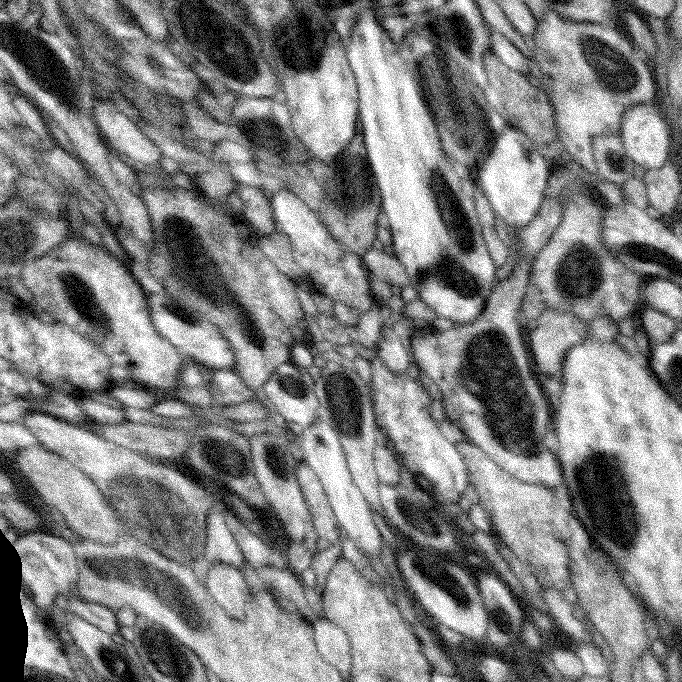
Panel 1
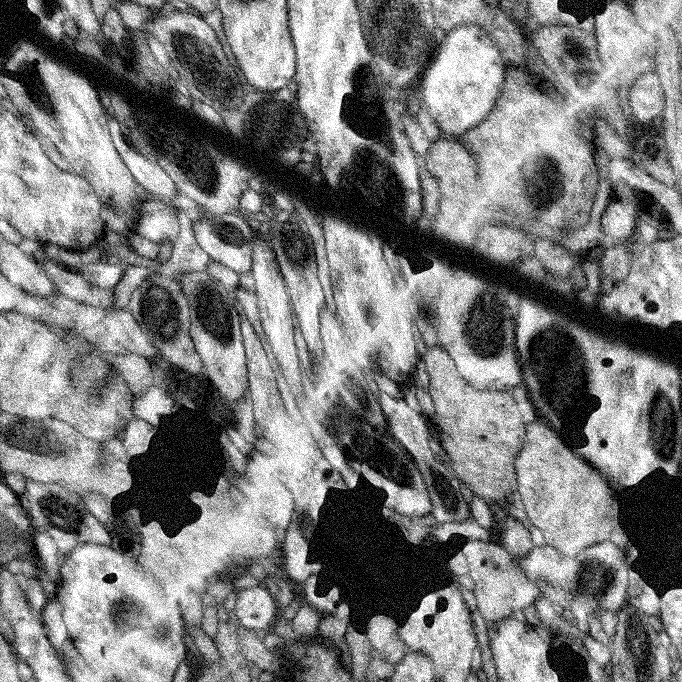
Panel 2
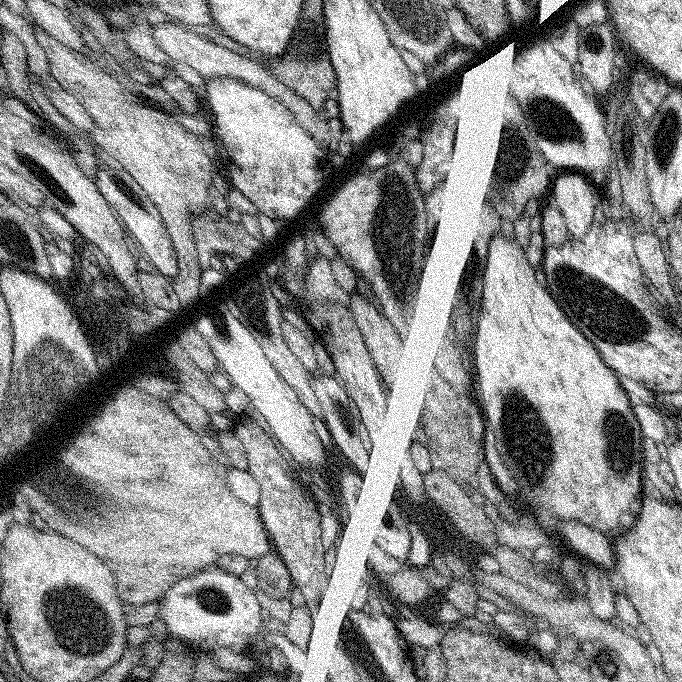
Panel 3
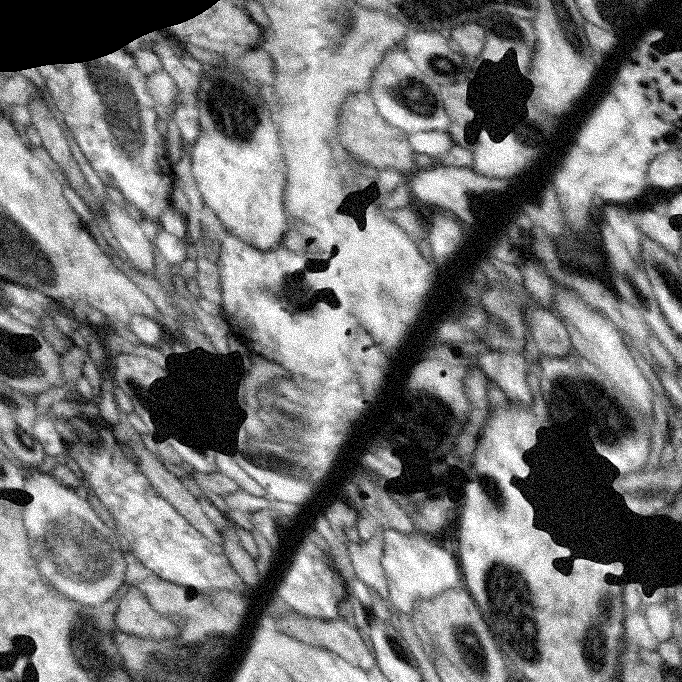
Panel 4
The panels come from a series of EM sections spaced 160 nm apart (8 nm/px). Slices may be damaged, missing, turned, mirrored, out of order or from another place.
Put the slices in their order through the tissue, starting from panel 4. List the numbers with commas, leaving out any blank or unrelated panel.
4, 3, 1, 2

